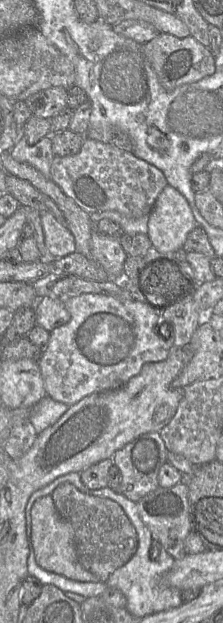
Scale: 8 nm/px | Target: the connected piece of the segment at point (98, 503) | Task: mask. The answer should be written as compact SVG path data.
M68 482L58 485L51 496L59 514L73 527L79 563L101 582L106 583L138 549L138 535L130 519L115 501L83 493Z

